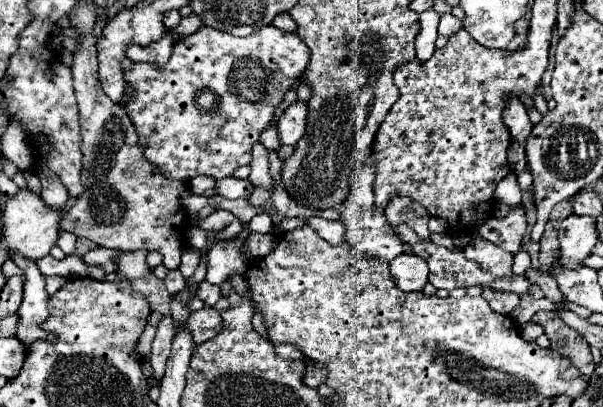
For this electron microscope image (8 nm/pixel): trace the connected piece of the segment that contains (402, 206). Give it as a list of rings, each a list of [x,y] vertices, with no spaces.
[[[396,196],[396,198],[392,198],[392,202],[388,202],[384,214],[386,214],[386,220],[390,222],[390,226],[406,224],[416,232],[416,236],[420,240],[424,240],[424,242],[430,240],[430,230],[426,226],[428,214],[424,208],[418,206],[418,202],[412,202],[406,196]]]

